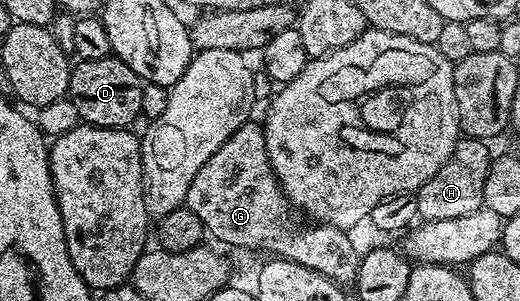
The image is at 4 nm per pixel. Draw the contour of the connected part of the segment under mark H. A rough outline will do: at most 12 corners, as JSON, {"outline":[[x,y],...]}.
{"outline":[[461,138],[414,193],[420,221],[483,208],[493,152]]}

